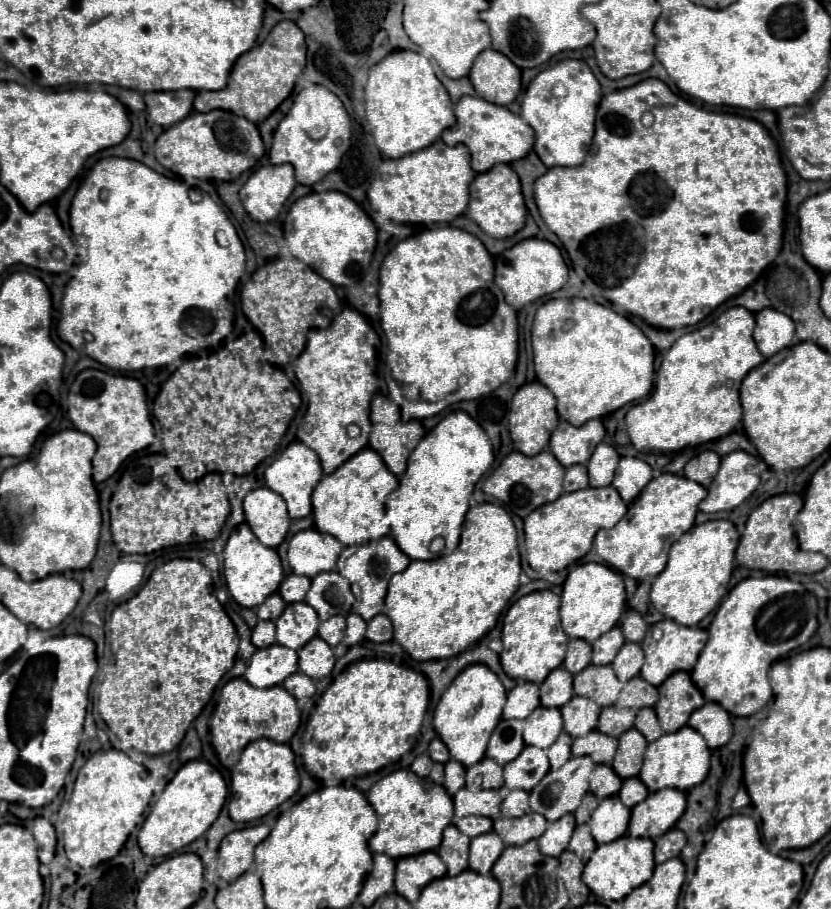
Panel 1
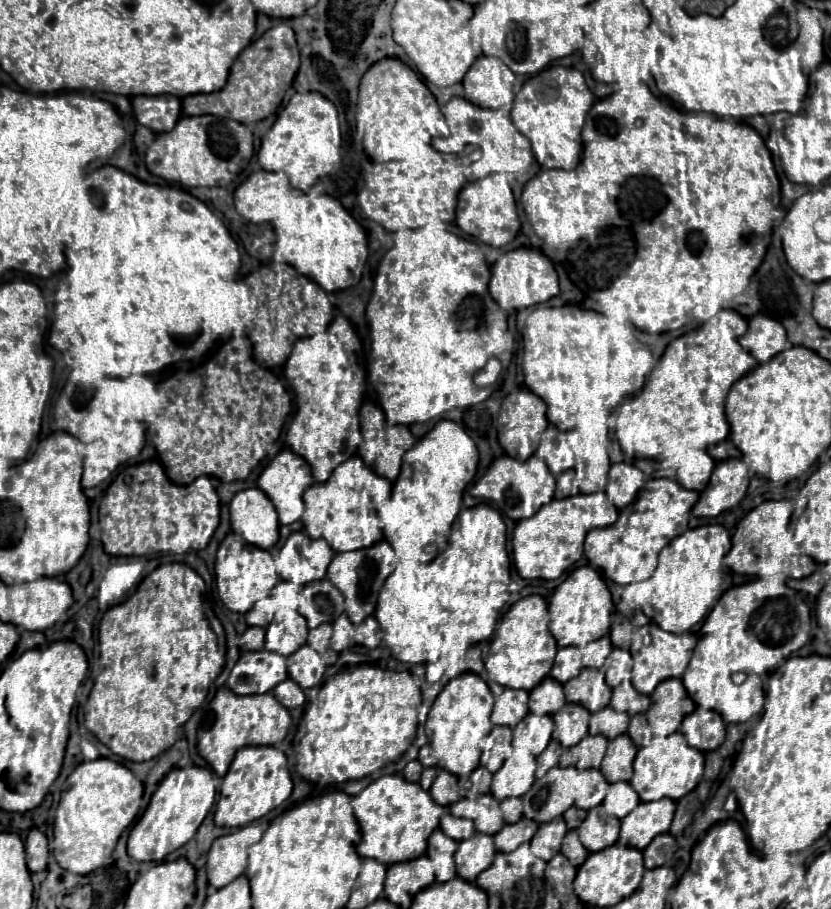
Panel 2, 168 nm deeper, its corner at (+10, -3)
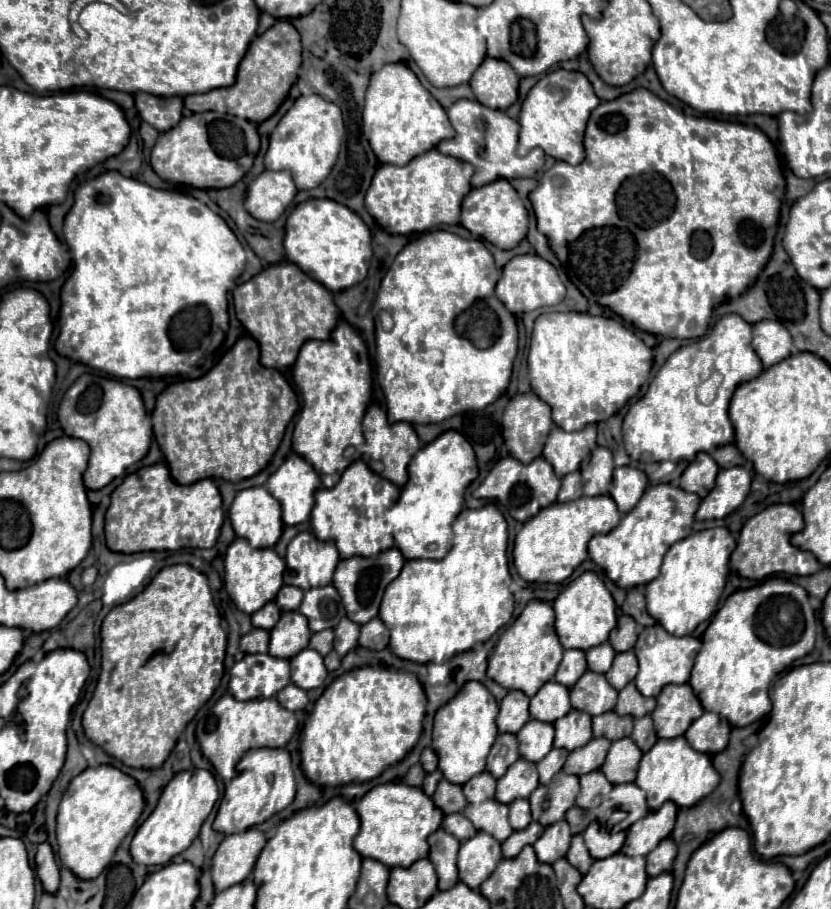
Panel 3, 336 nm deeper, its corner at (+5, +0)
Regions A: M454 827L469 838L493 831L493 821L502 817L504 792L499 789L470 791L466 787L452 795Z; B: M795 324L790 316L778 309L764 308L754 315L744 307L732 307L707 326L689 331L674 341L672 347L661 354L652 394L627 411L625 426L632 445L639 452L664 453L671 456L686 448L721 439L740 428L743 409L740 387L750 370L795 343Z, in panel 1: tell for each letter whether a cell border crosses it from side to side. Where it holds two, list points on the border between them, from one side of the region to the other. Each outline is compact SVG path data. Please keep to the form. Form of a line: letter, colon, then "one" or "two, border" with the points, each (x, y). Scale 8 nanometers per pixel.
A: two, border (455, 817), (468, 814), (484, 815), (492, 821)
B: two, border (755, 315), (752, 336), (757, 350), (765, 358)

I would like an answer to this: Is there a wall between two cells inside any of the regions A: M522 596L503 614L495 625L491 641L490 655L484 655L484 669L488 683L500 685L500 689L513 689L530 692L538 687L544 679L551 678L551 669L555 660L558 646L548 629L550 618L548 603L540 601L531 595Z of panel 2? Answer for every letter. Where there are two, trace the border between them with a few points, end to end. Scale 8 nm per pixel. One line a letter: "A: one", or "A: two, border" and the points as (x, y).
A: one

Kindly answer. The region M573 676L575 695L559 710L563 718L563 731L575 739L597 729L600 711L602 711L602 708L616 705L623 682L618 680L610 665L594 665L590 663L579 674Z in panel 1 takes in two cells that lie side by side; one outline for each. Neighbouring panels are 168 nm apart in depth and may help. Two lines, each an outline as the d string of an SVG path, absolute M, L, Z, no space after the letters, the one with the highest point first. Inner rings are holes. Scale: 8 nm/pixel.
M590 665L574 676L575 695L594 700L598 706L607 708L616 705L623 682L618 680L610 665Z
M574 695L559 710L563 718L563 731L575 739L597 729L602 707L590 698Z

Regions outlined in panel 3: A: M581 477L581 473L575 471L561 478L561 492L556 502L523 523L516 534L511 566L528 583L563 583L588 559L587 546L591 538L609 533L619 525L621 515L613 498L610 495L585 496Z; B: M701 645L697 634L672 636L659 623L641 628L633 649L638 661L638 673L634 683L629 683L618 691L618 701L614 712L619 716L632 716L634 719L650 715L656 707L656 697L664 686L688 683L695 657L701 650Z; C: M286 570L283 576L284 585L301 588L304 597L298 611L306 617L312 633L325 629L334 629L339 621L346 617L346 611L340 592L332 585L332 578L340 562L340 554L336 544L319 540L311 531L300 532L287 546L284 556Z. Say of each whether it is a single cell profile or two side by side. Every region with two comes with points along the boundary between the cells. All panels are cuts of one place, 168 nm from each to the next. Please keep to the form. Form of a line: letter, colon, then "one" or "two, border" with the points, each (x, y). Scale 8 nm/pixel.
A: two, border (584, 495), (564, 502), (556, 501)
B: two, border (634, 682), (636, 689), (642, 695), (655, 697)
C: two, border (331, 585), (310, 587), (304, 591)

